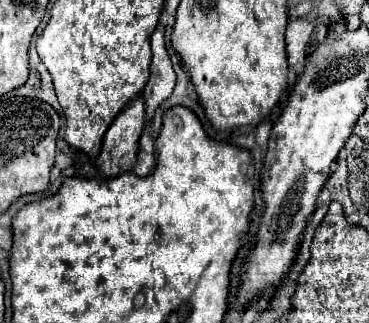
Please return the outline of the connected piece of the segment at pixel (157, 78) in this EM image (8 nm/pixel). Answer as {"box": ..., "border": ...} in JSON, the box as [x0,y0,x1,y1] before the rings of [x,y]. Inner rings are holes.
{"box":[144,24,176,120],"border":[[[158,24],[158,28],[152,34],[152,66],[150,66],[150,80],[144,86],[144,102],[146,102],[146,116],[148,120],[154,116],[156,108],[172,94],[176,84],[176,74],[172,70],[172,62],[166,50],[164,40],[166,26]]]}

